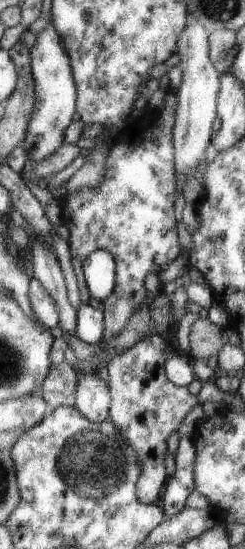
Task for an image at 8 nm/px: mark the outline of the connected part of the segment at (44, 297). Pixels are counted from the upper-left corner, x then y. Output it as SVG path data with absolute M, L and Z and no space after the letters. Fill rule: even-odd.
M31 276L28 295L31 303L30 313L36 320L48 329L58 326L60 314L56 302L34 276Z

